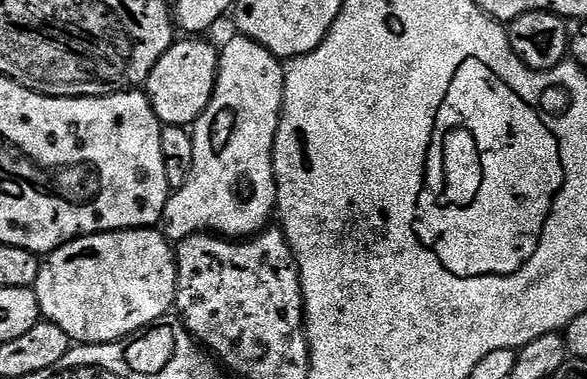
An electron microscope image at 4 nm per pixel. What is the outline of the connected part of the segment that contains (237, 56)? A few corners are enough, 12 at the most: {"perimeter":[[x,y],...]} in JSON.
{"perimeter":[[238,33],[193,124],[175,241],[239,241],[277,211],[283,63]]}

